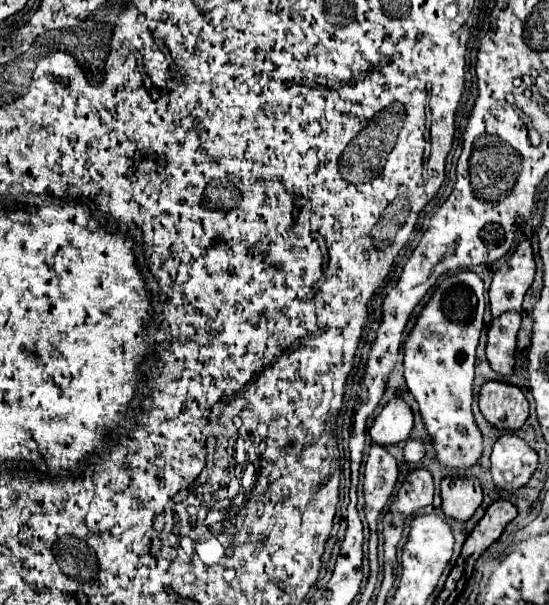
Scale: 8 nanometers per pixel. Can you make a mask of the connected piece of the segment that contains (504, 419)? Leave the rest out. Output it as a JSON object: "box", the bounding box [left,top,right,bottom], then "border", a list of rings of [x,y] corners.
{"box":[478,381,528,431],"border":[[[488,381],[482,385],[478,407],[486,421],[500,431],[516,431],[528,419],[528,399],[520,387],[502,381]]]}

